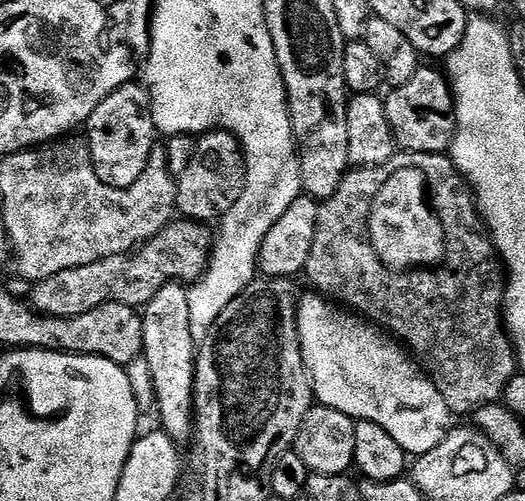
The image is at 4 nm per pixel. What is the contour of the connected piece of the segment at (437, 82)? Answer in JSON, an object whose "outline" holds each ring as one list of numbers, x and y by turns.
{"outline":[[421,66,411,82,394,87,392,91,384,101,396,147,406,152,448,153,453,147,453,134,457,131,453,89,448,79,433,68]]}

